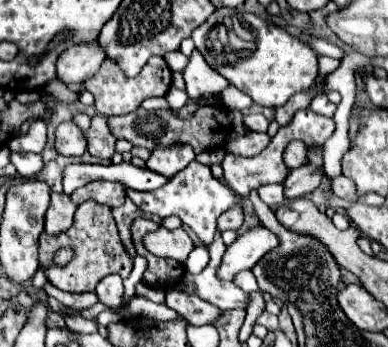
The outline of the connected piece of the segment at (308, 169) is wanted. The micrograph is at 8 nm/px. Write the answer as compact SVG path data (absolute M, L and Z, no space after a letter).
M323 147L307 149L307 163L299 169L293 169L285 179L285 197L295 199L311 193L319 187L323 179Z

